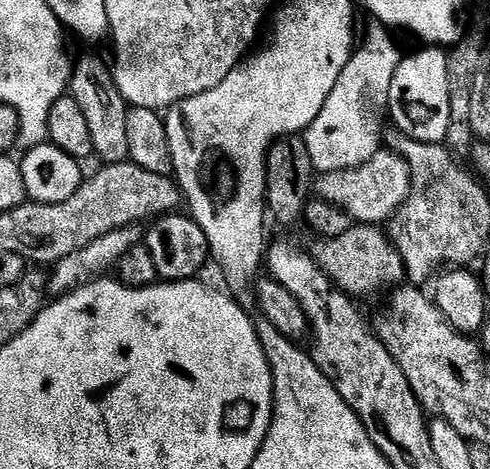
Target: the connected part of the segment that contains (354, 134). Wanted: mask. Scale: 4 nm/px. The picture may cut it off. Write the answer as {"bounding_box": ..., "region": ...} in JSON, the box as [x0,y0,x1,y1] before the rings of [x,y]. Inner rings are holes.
{"bounding_box":[305,20,401,174],"region":[[[374,20],[368,23],[367,35],[364,38],[362,35],[361,41],[354,47],[349,64],[341,68],[341,76],[337,76],[333,92],[329,92],[321,112],[317,112],[317,120],[313,120],[305,131],[311,164],[319,174],[357,168],[368,162],[381,148],[381,134],[379,138],[375,131],[375,125],[379,122],[375,102],[386,103],[389,84],[393,84],[401,53],[395,43],[396,35],[388,27]]]}

